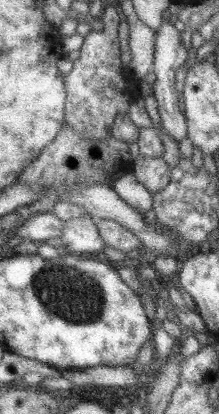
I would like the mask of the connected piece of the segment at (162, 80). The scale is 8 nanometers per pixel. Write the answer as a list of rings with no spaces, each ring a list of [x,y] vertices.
[[[166,17],[158,29],[154,40],[152,72],[155,74],[155,81],[151,86],[151,94],[157,104],[162,130],[178,144],[180,139],[187,136],[187,126],[184,113],[178,109],[178,98],[174,89],[174,72],[186,62],[188,54],[183,44],[180,44],[182,42],[179,42],[180,26],[172,18]]]

